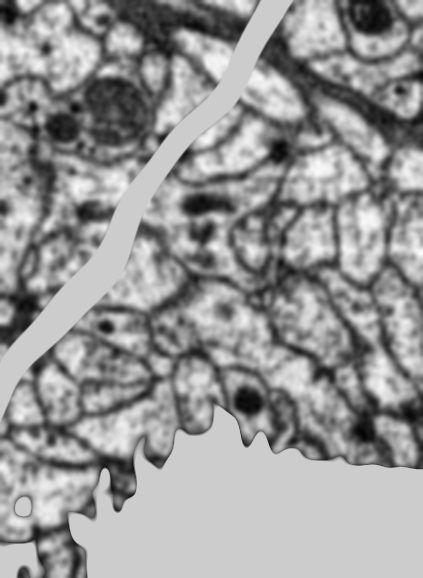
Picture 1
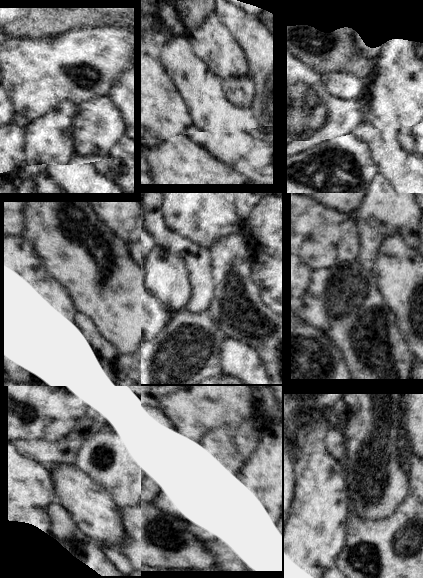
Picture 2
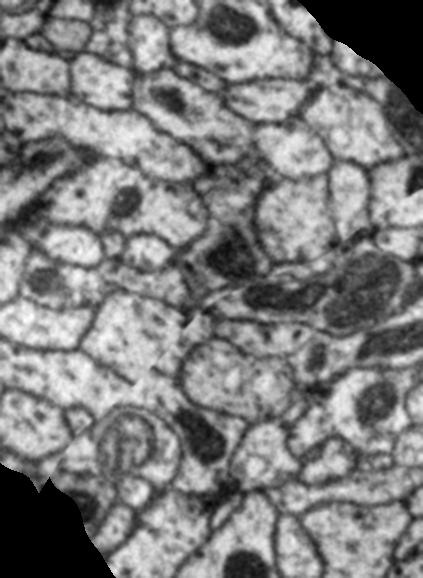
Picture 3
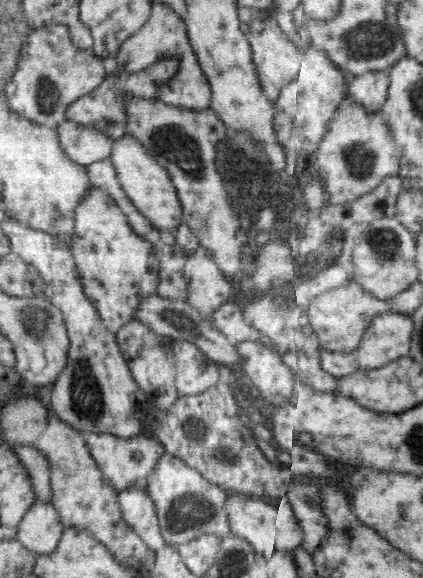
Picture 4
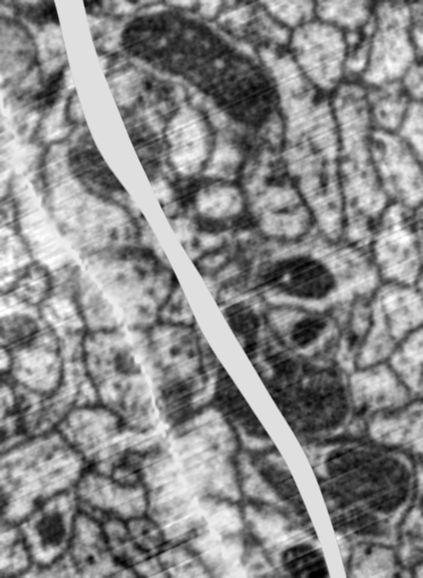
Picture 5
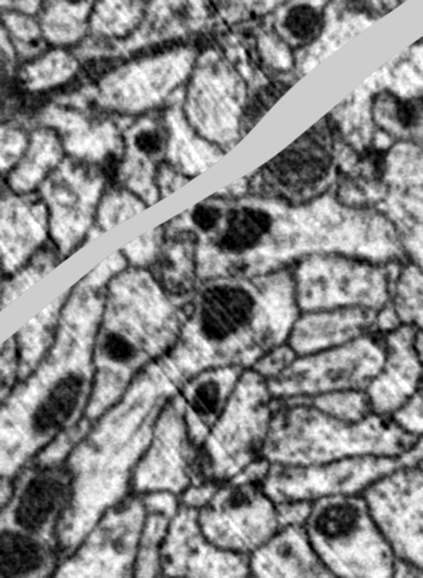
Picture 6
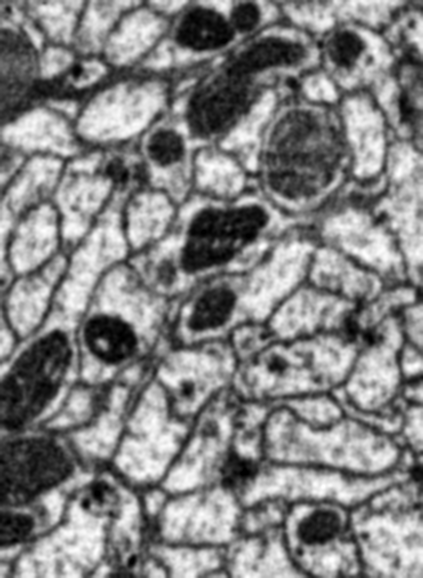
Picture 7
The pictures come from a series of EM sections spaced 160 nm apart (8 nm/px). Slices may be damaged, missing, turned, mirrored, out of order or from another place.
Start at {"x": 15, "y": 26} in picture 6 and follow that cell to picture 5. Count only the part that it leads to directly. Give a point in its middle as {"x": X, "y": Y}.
{"x": 387, "y": 102}

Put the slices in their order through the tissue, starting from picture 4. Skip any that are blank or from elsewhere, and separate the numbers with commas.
4, 2, 3, 5, 7, 6, 1

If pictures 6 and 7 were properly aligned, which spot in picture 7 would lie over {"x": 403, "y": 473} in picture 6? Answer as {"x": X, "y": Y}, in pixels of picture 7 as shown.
{"x": 373, "y": 481}

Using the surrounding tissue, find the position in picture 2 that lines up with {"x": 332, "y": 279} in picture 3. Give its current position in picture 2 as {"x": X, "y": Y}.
{"x": 267, "y": 366}

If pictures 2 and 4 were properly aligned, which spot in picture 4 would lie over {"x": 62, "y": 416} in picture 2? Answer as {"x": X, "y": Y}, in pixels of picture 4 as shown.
{"x": 348, "y": 188}

